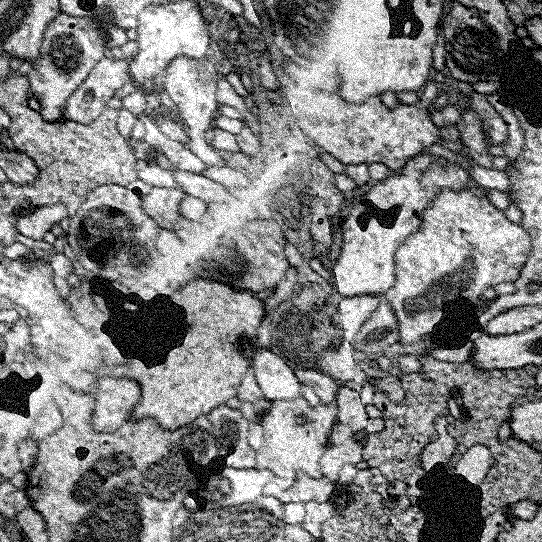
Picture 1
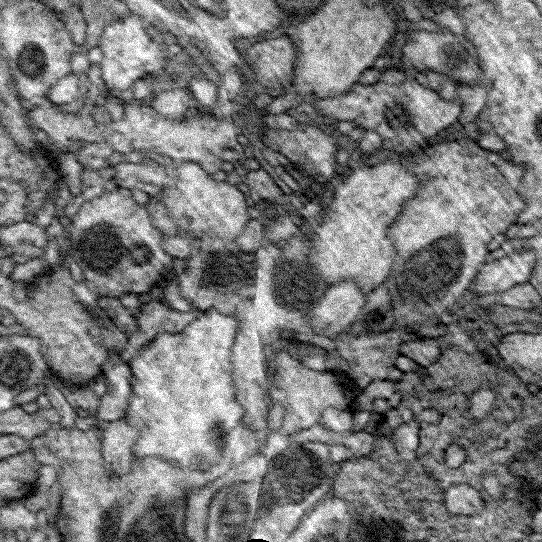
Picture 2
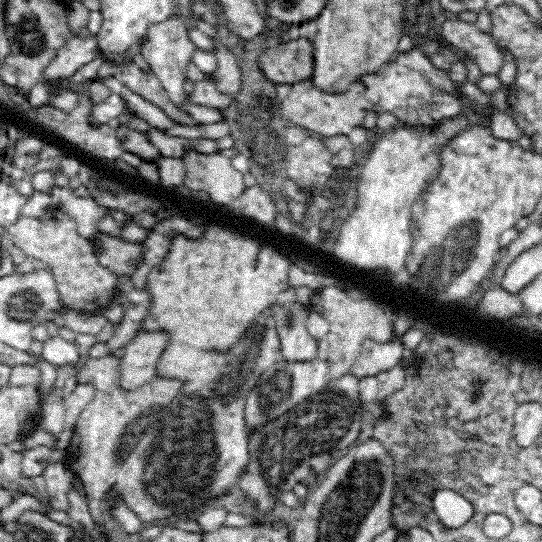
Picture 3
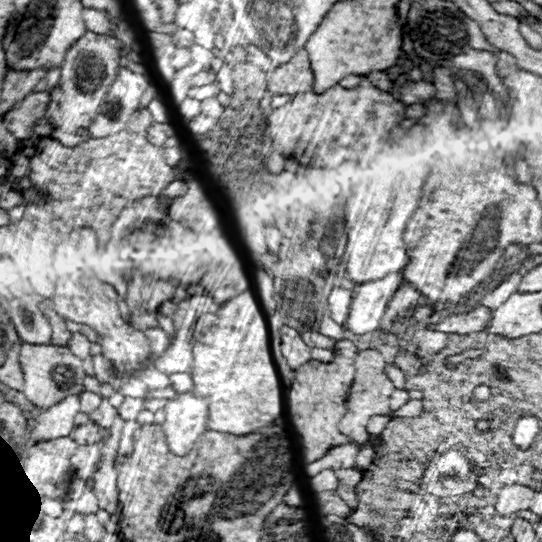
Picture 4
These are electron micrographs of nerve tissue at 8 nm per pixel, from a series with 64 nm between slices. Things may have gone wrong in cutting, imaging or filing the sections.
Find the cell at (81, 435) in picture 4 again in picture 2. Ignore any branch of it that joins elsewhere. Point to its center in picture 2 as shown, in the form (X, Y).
(1, 449)

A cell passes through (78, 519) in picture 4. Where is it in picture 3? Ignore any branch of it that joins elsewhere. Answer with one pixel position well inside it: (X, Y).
(35, 462)

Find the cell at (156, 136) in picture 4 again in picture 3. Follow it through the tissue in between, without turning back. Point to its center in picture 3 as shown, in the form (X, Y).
(99, 92)

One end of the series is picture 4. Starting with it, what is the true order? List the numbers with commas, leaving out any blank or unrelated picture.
4, 1, 3, 2

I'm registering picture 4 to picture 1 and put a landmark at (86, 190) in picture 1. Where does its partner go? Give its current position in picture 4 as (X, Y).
(116, 207)

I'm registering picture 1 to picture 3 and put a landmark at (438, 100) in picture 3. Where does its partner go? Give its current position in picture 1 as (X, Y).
(433, 160)

